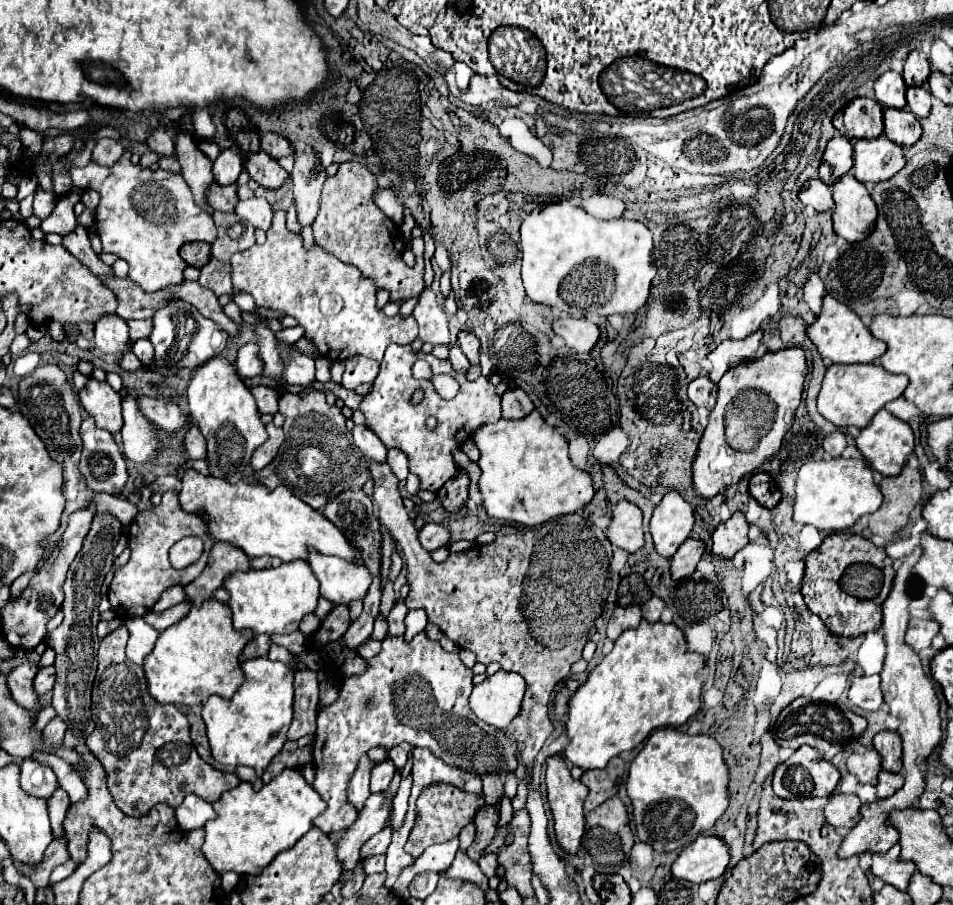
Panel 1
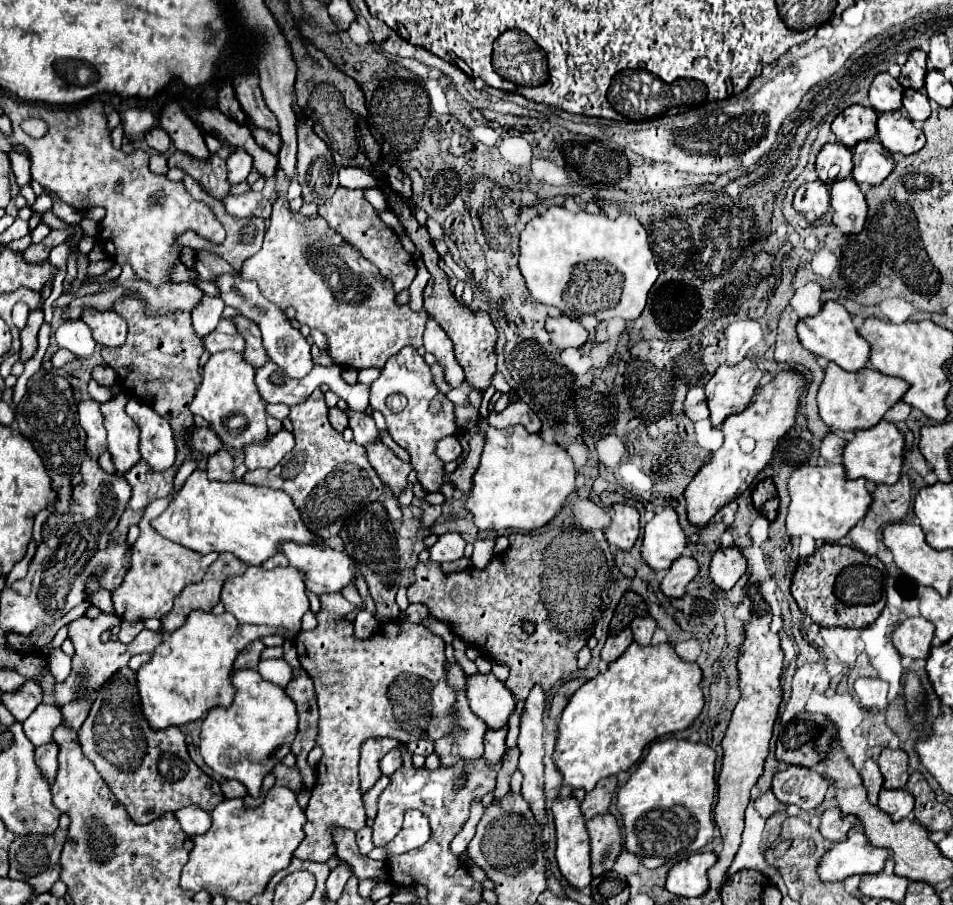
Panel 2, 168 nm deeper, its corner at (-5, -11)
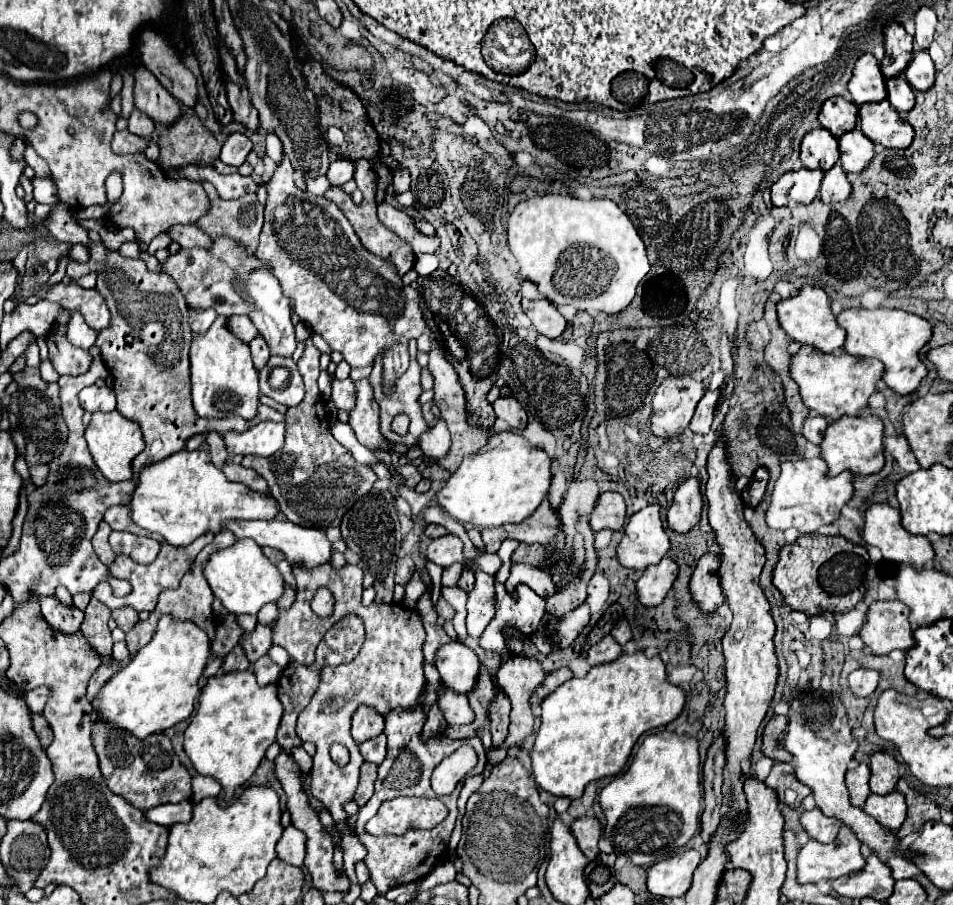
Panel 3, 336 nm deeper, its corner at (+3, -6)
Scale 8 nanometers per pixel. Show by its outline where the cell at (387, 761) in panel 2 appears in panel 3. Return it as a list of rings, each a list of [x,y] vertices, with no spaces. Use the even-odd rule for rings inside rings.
[[[384,734],[360,744],[360,754],[364,756],[366,762],[372,762],[372,764],[384,762],[384,758],[386,758],[386,738],[384,738]]]

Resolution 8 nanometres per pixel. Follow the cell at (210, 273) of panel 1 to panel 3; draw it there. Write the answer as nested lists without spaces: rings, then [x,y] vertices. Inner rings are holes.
[[[194,224],[174,226],[172,230],[168,230],[168,234],[170,234],[182,248],[210,248],[210,246],[212,246],[212,240],[208,238],[208,234],[204,234],[202,230],[198,230]]]

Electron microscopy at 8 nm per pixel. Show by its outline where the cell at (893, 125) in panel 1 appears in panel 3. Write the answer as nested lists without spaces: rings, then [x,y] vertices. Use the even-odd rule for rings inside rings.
[[[888,100],[864,104],[858,110],[862,132],[884,148],[908,148],[914,140],[914,128],[890,106]]]

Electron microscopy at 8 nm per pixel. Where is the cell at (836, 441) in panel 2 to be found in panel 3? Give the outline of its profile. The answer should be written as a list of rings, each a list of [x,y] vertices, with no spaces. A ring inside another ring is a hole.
[[[810,416],[804,422],[804,438],[816,446],[820,446],[822,438],[824,438],[824,430],[828,426],[828,420],[822,416]]]

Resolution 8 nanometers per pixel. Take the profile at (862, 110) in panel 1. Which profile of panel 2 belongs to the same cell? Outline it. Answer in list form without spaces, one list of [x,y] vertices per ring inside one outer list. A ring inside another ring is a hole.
[[[862,105],[846,107],[834,121],[832,133],[846,147],[854,147],[856,143],[870,139],[876,135],[876,111]]]

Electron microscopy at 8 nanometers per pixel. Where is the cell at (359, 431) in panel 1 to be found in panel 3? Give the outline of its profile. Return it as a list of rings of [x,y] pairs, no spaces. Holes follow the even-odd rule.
[[[350,378],[346,380],[334,380],[332,382],[332,402],[338,410],[352,412],[356,406],[356,388]]]

